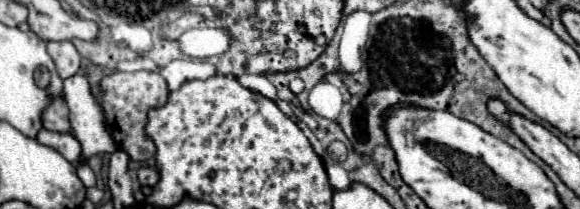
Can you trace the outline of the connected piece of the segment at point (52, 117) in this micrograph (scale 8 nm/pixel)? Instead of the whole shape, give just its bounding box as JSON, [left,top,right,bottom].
[41,101,71,133]

